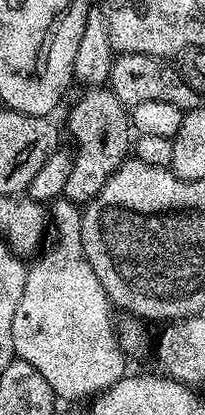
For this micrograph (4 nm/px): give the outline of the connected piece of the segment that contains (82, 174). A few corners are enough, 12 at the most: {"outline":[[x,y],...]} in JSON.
{"outline":[[91,86],[67,120],[79,143],[63,196],[86,205],[128,159],[128,109]]}

